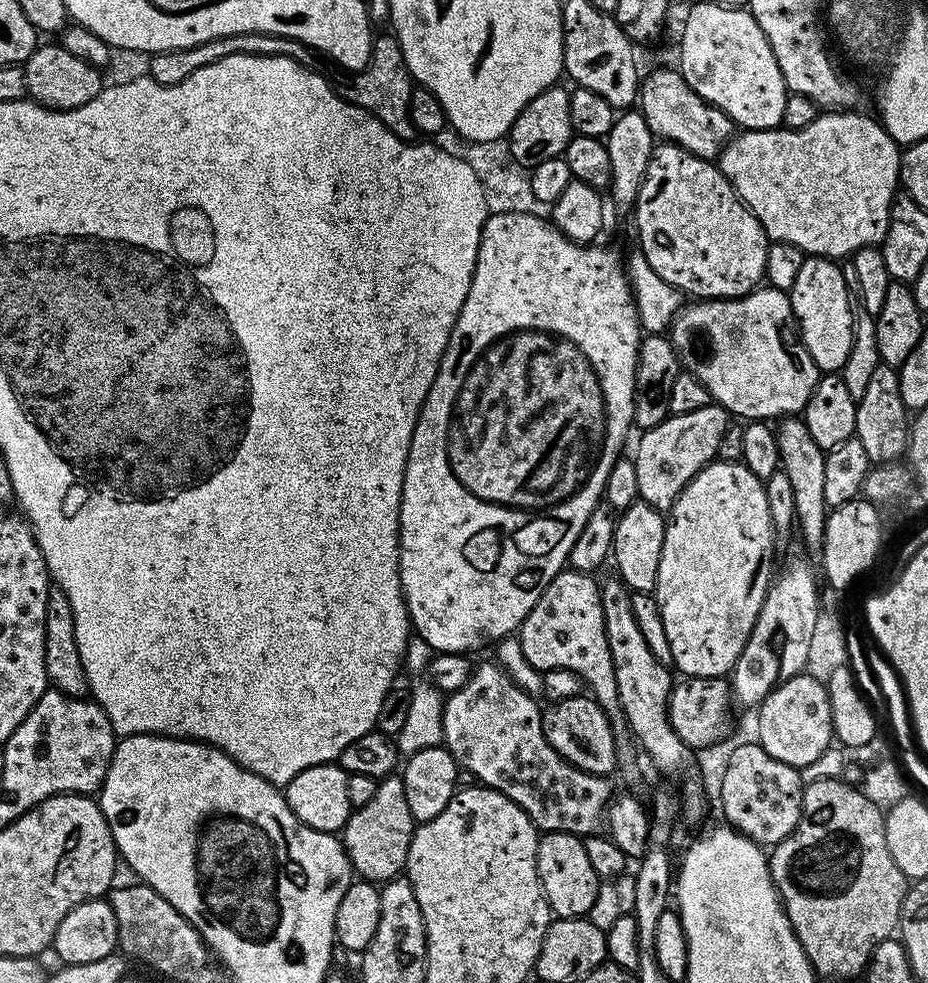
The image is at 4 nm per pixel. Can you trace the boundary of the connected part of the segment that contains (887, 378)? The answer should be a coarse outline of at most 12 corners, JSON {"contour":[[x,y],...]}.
{"contour":[[878,366],[856,401],[855,439],[873,465],[901,459],[910,410],[900,373]]}

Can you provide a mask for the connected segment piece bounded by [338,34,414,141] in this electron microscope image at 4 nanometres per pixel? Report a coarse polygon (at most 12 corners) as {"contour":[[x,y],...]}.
{"contour":[[395,35],[373,39],[370,62],[338,84],[343,100],[401,140],[414,129],[414,81]]}

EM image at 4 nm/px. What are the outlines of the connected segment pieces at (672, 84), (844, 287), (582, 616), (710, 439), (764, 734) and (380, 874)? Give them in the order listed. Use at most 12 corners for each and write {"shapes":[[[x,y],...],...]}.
{"shapes":[[[675,67],[643,77],[638,108],[657,141],[715,161],[732,119]],[[808,256],[791,290],[800,341],[824,374],[852,349],[850,280]],[[562,570],[518,639],[540,673],[615,693],[600,584]],[[730,414],[669,415],[636,444],[638,497],[667,513],[717,459]],[[782,680],[758,705],[758,743],[802,769],[834,740],[827,683]],[[385,776],[342,843],[357,877],[405,871],[418,827],[404,781]]]}

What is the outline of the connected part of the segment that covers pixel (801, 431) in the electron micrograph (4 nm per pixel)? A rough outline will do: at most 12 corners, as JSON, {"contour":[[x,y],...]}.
{"contour":[[803,419],[779,421],[780,466],[794,489],[809,557],[824,554],[825,449]]}

